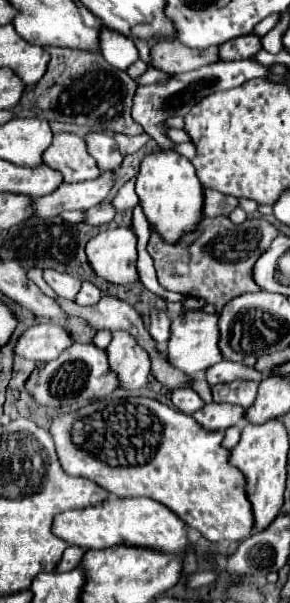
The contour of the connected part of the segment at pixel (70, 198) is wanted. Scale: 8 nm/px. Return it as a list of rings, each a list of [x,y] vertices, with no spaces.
[[[102,171],[100,177],[80,183],[64,183],[60,189],[56,189],[50,195],[44,195],[36,201],[34,209],[38,217],[54,217],[62,211],[86,211],[90,207],[96,207],[102,203],[110,189],[114,187],[116,173],[114,171]]]

